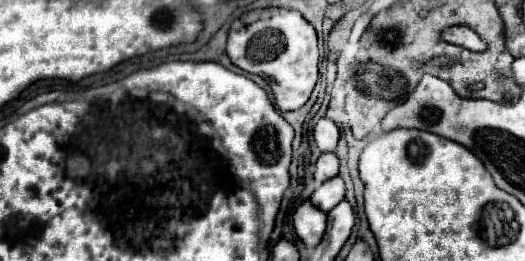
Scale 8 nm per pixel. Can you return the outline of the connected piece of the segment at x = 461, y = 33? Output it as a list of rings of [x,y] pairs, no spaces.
[[[461,24],[461,26],[449,26],[443,34],[441,34],[443,40],[451,42],[451,44],[459,44],[459,46],[465,46],[473,52],[483,52],[485,50],[485,40],[479,38],[479,34],[475,30],[471,30],[469,26]]]

